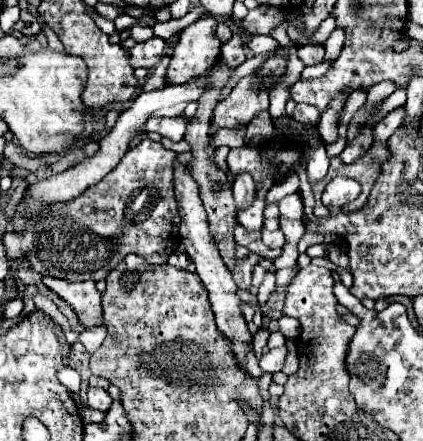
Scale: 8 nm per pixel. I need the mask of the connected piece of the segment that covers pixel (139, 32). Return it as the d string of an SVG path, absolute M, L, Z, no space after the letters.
M132 25L132 27L130 27L130 37L132 37L134 41L146 41L146 39L154 37L154 33L152 33L152 27L142 27L142 25Z

